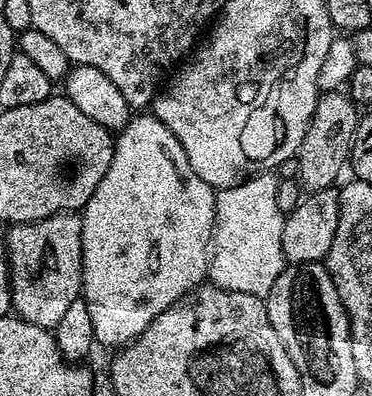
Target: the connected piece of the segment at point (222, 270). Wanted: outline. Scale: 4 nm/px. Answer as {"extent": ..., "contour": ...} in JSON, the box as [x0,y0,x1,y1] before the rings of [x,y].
{"extent":[207,173,286,297],"contour":[[[258,173],[241,180],[234,187],[222,187],[216,192],[217,212],[213,218],[213,241],[207,272],[212,286],[264,297],[286,270],[285,216],[279,209],[278,182],[276,174]]]}

